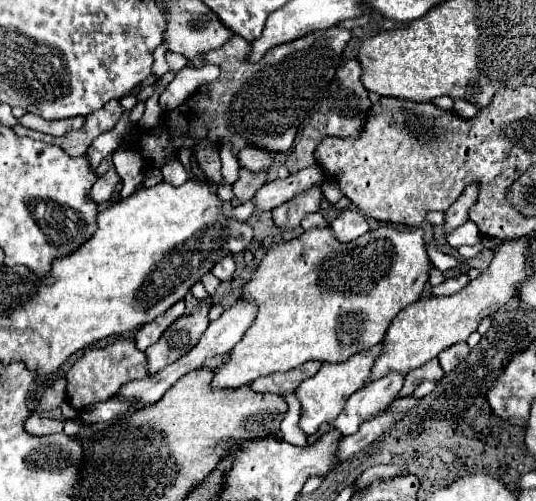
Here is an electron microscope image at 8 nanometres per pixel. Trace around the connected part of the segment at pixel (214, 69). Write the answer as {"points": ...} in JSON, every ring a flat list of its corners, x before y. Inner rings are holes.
{"points":[[206,64,200,70,194,68,182,68,176,78,166,86,166,90,160,94,160,106,162,106,162,114,170,112,172,108,178,108,196,88,200,88,202,84,210,84,218,78,221,70,218,66]]}

